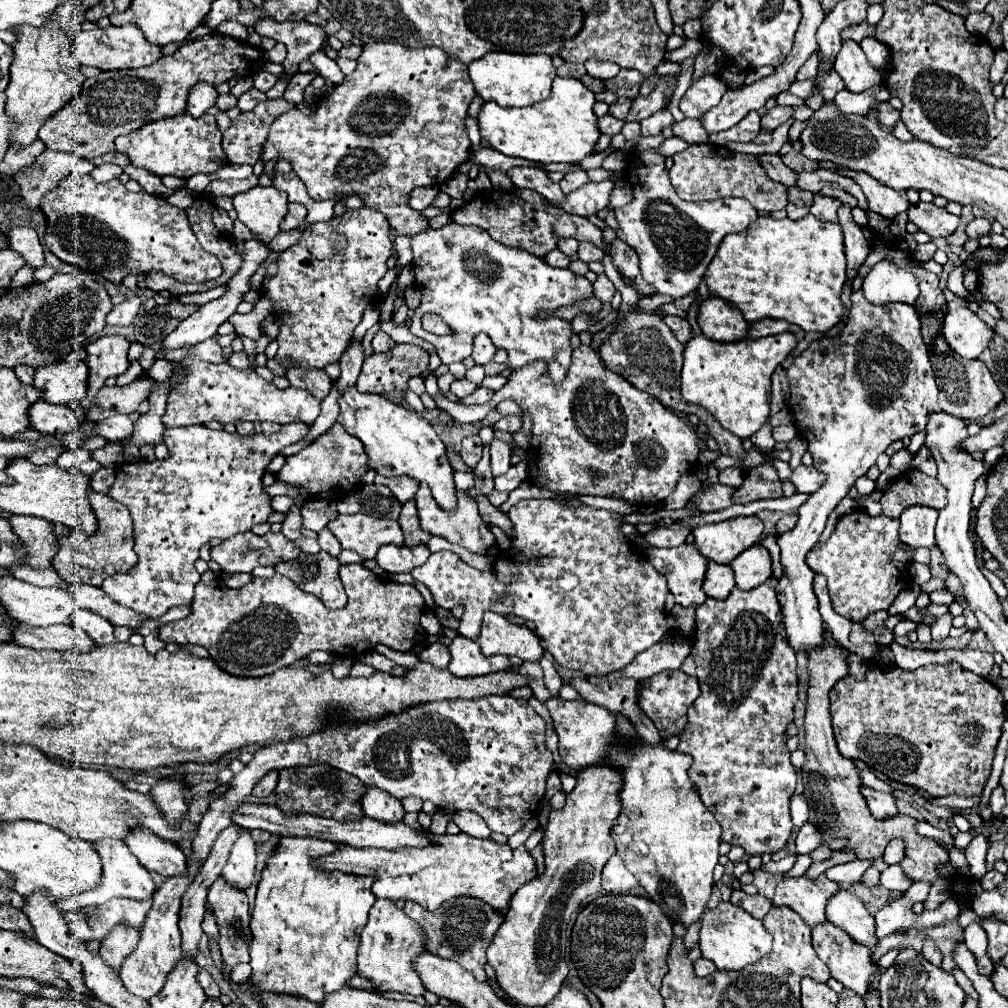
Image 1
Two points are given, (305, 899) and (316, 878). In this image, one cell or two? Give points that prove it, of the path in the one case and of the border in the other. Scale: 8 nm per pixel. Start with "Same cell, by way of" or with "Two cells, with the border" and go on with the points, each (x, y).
Same cell, by way of (311, 889)

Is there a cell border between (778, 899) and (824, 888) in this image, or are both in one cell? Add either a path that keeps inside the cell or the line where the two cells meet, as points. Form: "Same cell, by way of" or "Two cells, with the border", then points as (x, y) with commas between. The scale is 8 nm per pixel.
Same cell, by way of (796, 899)

